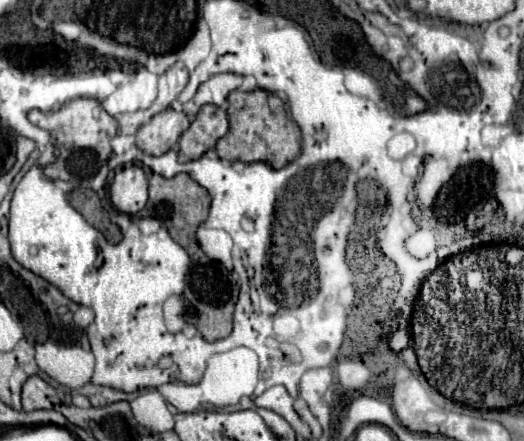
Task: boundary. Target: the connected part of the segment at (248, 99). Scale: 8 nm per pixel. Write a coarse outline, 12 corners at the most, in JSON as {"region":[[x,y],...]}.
{"region":[[264,90],[228,96],[228,162],[284,168],[302,152],[294,122],[276,122]]}

